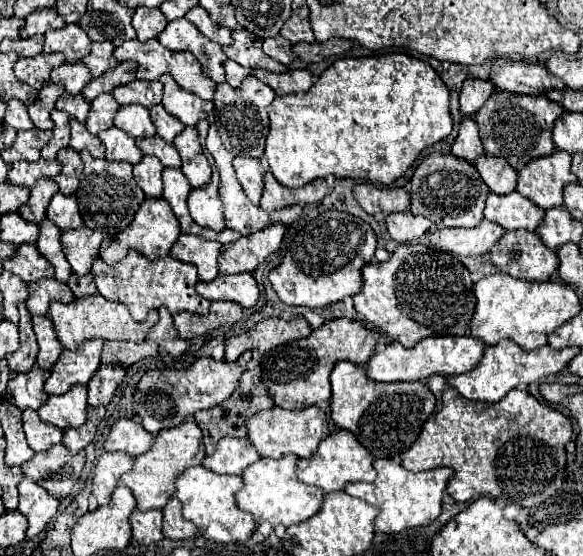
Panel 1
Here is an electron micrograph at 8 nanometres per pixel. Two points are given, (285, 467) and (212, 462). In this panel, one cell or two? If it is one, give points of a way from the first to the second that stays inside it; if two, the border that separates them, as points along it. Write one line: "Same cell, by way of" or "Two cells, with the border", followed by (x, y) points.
Two cells, with the border (241, 475), (243, 474), (247, 466), (250, 466), (251, 464), (257, 462), (257, 460), (261, 459)

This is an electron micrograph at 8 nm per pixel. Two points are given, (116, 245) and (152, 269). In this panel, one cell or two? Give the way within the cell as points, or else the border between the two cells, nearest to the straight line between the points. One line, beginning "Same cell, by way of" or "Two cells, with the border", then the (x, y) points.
Two cells, with the border (100, 255), (102, 255), (106, 263), (112, 265), (116, 261), (122, 260), (131, 248), (138, 250), (150, 259), (164, 258), (170, 255)

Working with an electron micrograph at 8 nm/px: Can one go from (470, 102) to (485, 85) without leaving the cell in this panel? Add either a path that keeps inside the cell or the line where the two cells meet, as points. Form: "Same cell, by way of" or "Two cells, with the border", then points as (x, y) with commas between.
Same cell, by way of (478, 93)

